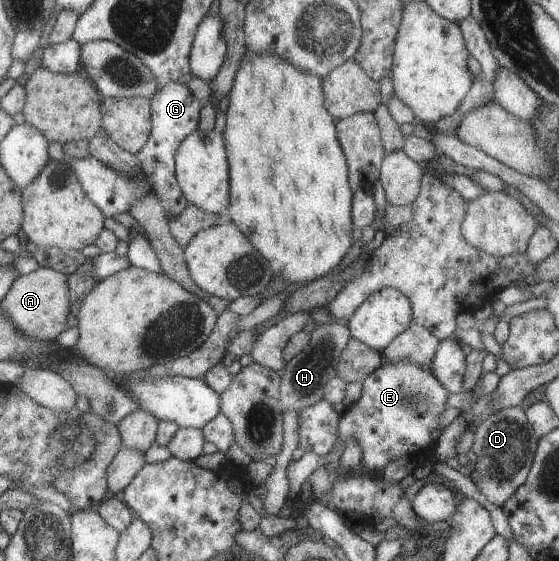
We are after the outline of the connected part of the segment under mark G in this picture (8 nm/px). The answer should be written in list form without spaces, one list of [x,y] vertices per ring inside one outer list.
[[[168,82],[162,90],[157,90],[149,100],[152,110],[150,140],[146,142],[146,146],[138,152],[137,156],[142,172],[152,182],[154,194],[160,199],[168,216],[178,216],[189,203],[176,178],[176,151],[184,138],[199,129],[200,110],[203,106],[189,87],[180,84],[180,82]]]

